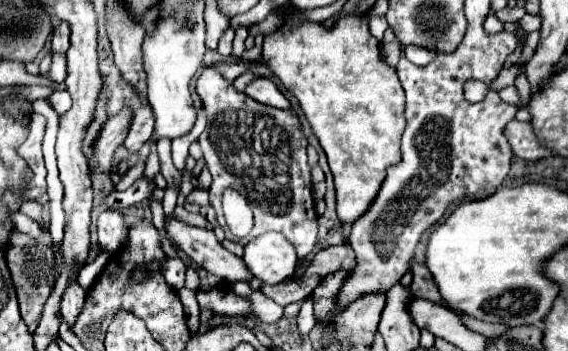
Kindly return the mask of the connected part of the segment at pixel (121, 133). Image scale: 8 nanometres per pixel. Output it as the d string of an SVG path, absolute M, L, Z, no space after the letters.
M129 107L121 109L117 115L109 117L109 121L105 123L105 127L95 143L95 159L91 165L91 169L95 173L107 173L111 169L111 163L109 163L111 155L119 145L123 145L127 133L129 133L131 121L133 121L133 113Z

